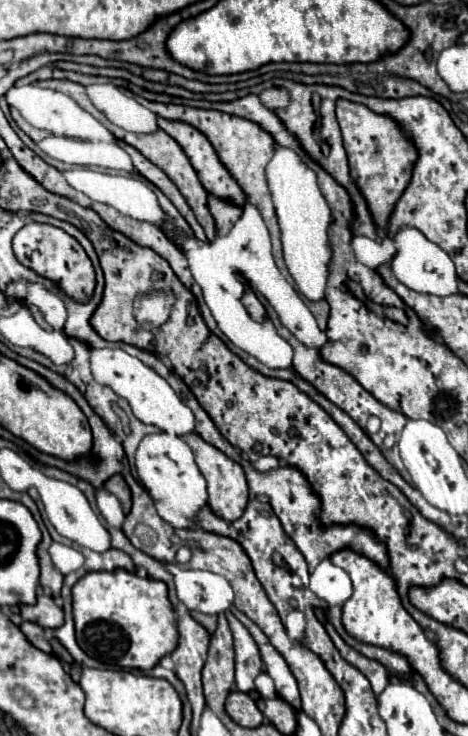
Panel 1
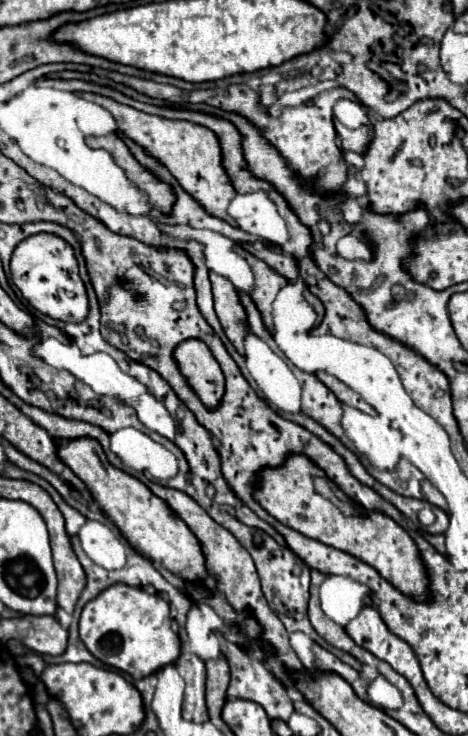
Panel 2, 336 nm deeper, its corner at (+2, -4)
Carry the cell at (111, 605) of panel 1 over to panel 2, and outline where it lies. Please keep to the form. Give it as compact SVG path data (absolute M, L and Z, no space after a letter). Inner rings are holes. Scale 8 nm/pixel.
M126 584L110 586L84 606L80 638L100 662L130 674L134 680L174 664L180 656L180 638L172 630L168 602L158 594L148 594L142 588Z

